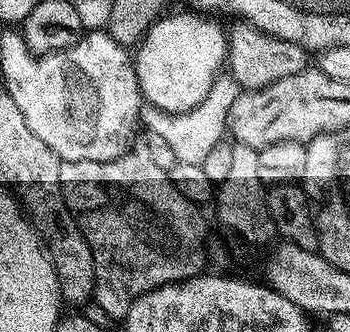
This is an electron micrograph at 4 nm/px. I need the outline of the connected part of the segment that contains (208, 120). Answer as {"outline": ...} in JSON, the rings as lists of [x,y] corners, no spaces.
{"outline":[[[219,77],[212,89],[208,91],[208,97],[204,97],[200,105],[196,105],[190,111],[185,111],[183,115],[169,115],[166,111],[160,111],[155,107],[143,106],[140,116],[141,126],[146,131],[160,136],[172,148],[172,153],[176,153],[179,163],[201,164],[216,144],[223,142],[227,134],[228,109],[232,109],[232,101],[237,97],[239,90],[235,79]]]}

